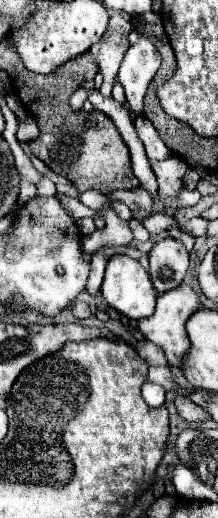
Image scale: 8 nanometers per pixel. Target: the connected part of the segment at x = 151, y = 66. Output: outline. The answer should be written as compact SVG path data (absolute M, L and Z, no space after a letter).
M161 22L151 24L151 32L139 32L139 40L129 46L125 58L121 62L117 80L125 90L127 106L137 116L143 112L143 96L147 92L149 82L161 66L161 56L151 40L151 36L161 36Z

